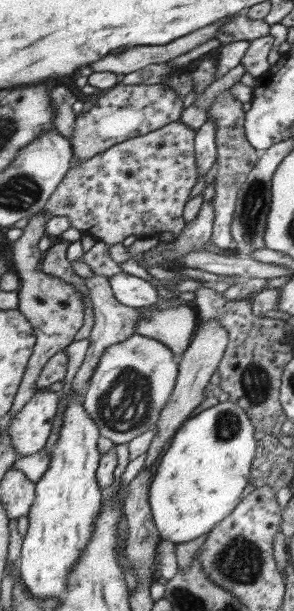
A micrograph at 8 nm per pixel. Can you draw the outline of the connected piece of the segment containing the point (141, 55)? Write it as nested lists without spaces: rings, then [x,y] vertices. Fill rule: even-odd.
[[[229,16],[222,17],[215,23],[210,23],[165,45],[137,45],[121,53],[111,53],[95,61],[91,67],[94,72],[110,71],[127,74],[143,69],[147,65],[169,62],[213,39],[218,29],[230,18]]]

